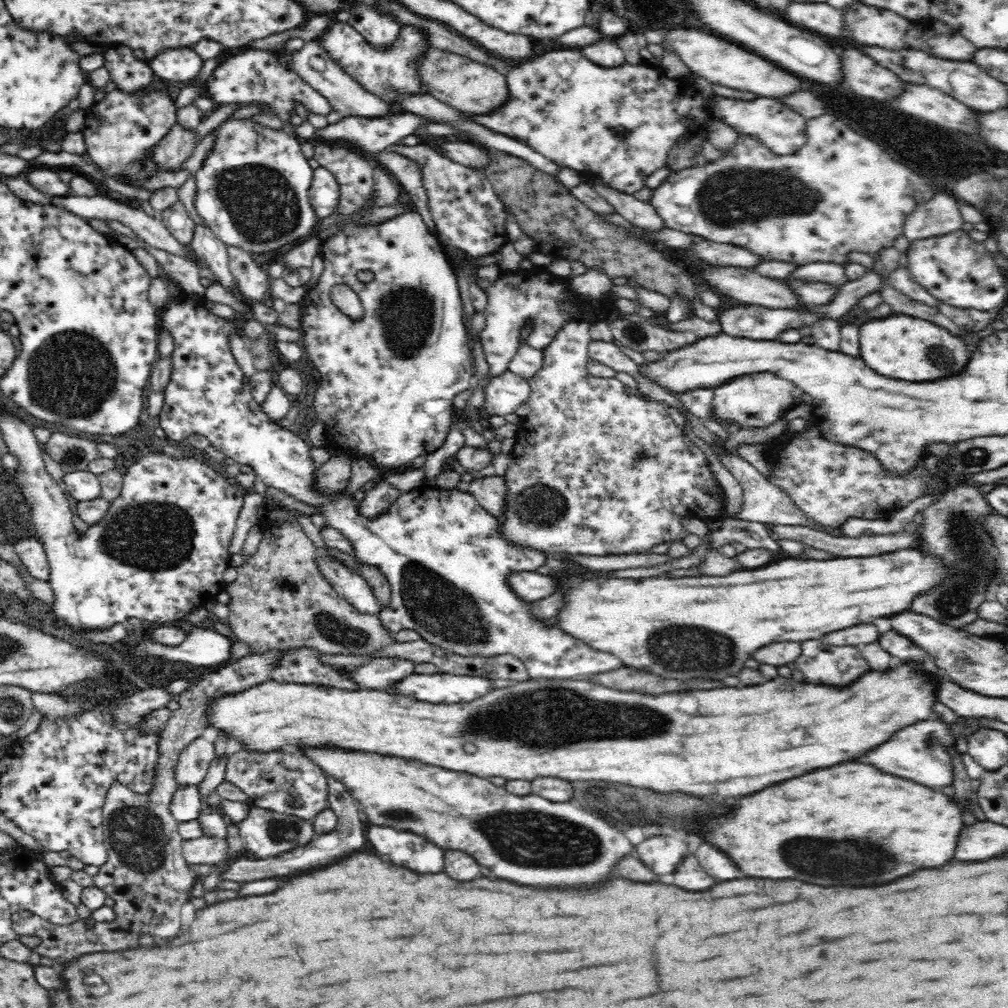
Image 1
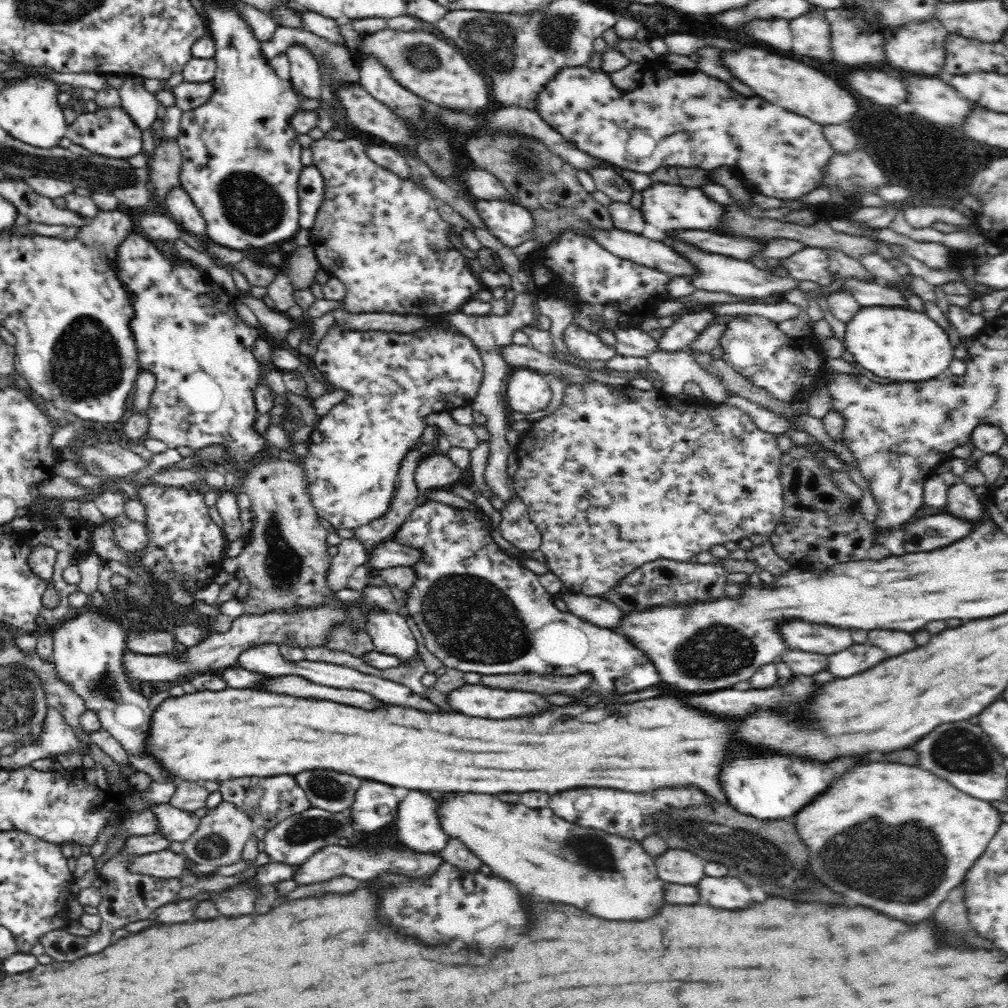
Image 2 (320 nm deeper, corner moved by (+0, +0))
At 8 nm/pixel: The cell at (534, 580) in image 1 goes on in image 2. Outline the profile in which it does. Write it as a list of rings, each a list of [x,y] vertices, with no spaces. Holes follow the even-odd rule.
[[[567,591],[559,594],[563,595],[568,611],[600,628],[614,630],[620,626],[622,618],[626,616],[616,604],[606,602],[602,598],[592,598],[592,596],[584,596],[584,594],[574,596],[574,594],[568,594]]]

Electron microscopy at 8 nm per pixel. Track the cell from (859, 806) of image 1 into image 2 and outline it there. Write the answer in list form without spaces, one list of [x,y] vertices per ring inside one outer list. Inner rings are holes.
[[[870,762],[864,766],[858,766],[856,770],[848,772],[842,780],[838,780],[834,784],[834,788],[830,788],[830,794],[826,798],[822,798],[820,802],[812,804],[808,810],[800,812],[796,816],[796,828],[802,836],[802,840],[806,842],[806,846],[812,852],[812,860],[810,860],[810,870],[814,874],[818,874],[818,878],[822,882],[826,882],[826,886],[830,886],[834,892],[844,894],[848,898],[848,902],[884,912],[890,918],[908,922],[908,924],[918,924],[922,920],[926,920],[928,916],[932,916],[932,912],[940,906],[942,900],[946,900],[946,896],[950,894],[950,890],[954,886],[958,886],[964,880],[964,874],[975,863],[988,848],[988,843],[995,837],[999,828],[1004,824],[1000,812],[990,802],[980,800],[956,790],[948,780],[930,774],[928,770],[922,770],[918,766],[906,766],[906,764],[892,764],[892,762]]]

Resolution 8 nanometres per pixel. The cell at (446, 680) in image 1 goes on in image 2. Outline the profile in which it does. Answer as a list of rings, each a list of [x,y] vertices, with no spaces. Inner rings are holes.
[[[485,680],[475,685],[466,683],[466,686],[449,692],[447,695],[448,700],[450,700],[450,706],[456,708],[458,712],[462,712],[466,716],[492,718],[492,720],[532,716],[532,714],[540,714],[540,712],[544,712],[544,710],[550,708],[550,702],[544,696],[540,696],[540,694],[520,692],[520,690],[498,690],[498,688],[490,688]]]

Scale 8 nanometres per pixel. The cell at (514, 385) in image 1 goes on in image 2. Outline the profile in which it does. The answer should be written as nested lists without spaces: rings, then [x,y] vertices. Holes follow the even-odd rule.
[[[515,368],[507,380],[508,409],[515,412],[540,412],[552,400],[552,390],[544,375],[527,368]]]

